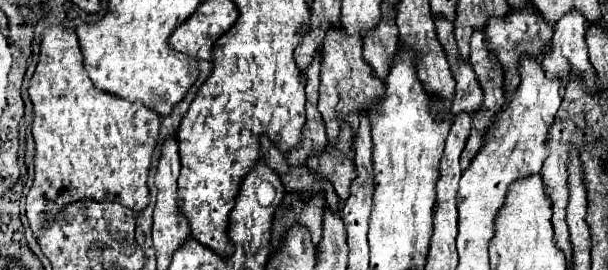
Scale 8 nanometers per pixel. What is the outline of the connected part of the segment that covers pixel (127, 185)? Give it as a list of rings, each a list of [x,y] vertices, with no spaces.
[[[55,23],[43,31],[39,65],[29,83],[29,97],[35,111],[31,125],[35,139],[35,177],[31,191],[27,193],[27,219],[35,237],[45,221],[51,221],[65,203],[77,199],[91,197],[95,201],[117,201],[135,213],[147,207],[147,173],[161,125],[159,115],[143,103],[95,89],[85,71],[83,55],[73,29],[65,29]]]

